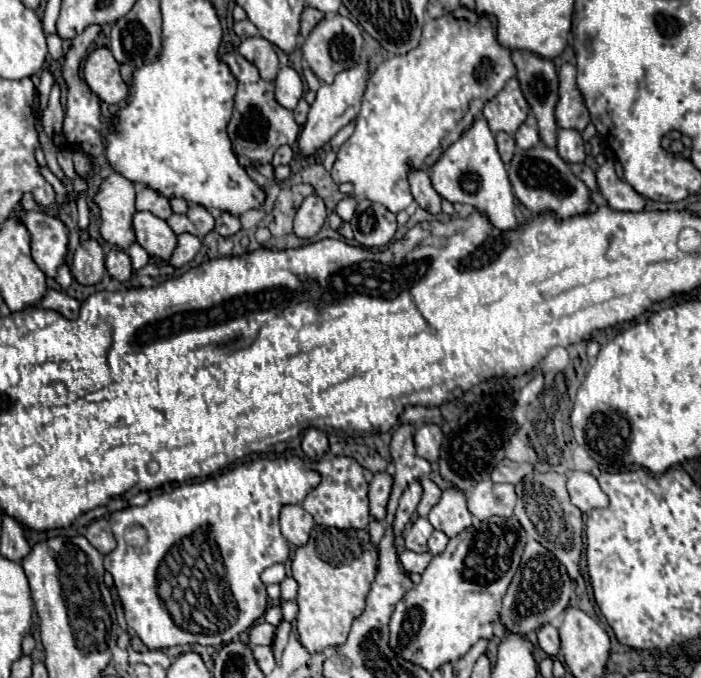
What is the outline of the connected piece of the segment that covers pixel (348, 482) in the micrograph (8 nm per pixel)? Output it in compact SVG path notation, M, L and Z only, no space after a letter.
M329 456L313 466L321 482L315 490L311 490L305 500L303 508L313 516L317 524L323 526L333 526L333 528L355 528L361 530L369 524L369 502L367 502L367 480L365 480L365 468L349 456Z

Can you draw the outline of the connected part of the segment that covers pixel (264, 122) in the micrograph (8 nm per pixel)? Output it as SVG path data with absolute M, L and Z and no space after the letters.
M237 52L223 54L221 60L231 68L233 76L239 82L239 88L235 94L233 118L227 126L229 138L233 142L233 152L237 158L247 158L247 164L251 164L253 168L257 168L261 164L269 164L279 146L297 142L301 126L295 122L291 110L277 104L277 100L273 96L273 84L261 80L257 68L249 60L245 60Z

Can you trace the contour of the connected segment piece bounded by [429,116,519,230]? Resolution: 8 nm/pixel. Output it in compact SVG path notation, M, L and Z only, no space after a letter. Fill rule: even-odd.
M477 116L469 128L463 130L457 142L453 142L429 168L431 172L431 184L433 188L451 204L471 204L473 208L487 214L487 218L499 228L499 230L511 230L517 228L517 216L515 216L515 196L513 188L507 176L507 170L499 158L497 144L493 132L487 128L487 120L483 116Z

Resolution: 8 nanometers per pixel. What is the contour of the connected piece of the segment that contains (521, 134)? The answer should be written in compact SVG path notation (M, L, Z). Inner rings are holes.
M527 116L527 120L519 126L519 130L515 132L515 144L521 150L533 148L535 144L539 144L539 132L537 132L537 120L535 116Z

